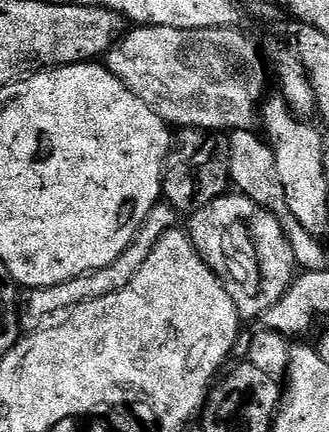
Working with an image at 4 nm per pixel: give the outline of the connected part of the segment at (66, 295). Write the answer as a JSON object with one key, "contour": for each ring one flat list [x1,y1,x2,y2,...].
{"contour":[[160,201,151,209,148,217,144,217,136,237,130,242,128,249,124,249,124,253,120,253,120,257,116,257,116,261,112,261,112,265,99,271,89,271,86,275,76,277,67,283,27,290,20,299,20,318,23,328,37,328,49,320,46,319,49,315,59,314,58,316,61,316,63,313,73,311,80,303,108,297,108,293,116,293,120,289,124,289,124,285,128,285,128,281,132,281,132,277,136,277,140,265,144,265,144,261,148,261,148,253,152,253,152,249,156,249,160,237,164,237,164,233,175,230,177,223,174,222,179,222,179,219,178,212,169,203]]}

